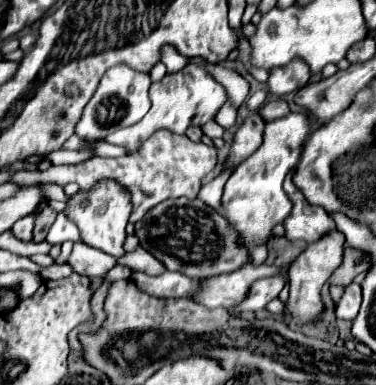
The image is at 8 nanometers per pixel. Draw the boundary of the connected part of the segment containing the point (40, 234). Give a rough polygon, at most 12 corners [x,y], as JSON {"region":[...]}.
{"region":[[50,207],[38,213],[34,227],[34,243],[46,239],[56,211]]}

